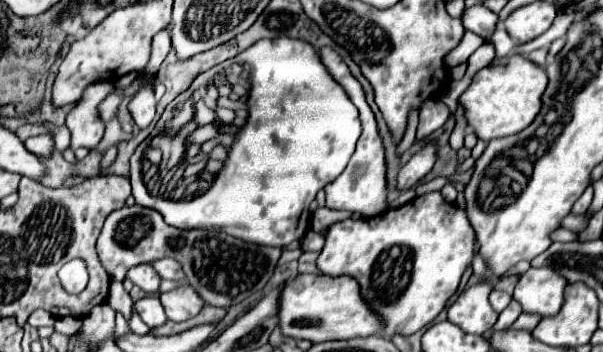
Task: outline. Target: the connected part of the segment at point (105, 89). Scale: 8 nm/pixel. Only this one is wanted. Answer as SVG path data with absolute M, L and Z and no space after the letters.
M100 81L92 83L84 89L80 101L66 115L66 127L72 133L72 149L88 147L94 149L104 137L104 123L98 115L98 105L106 99L114 89L114 83Z

